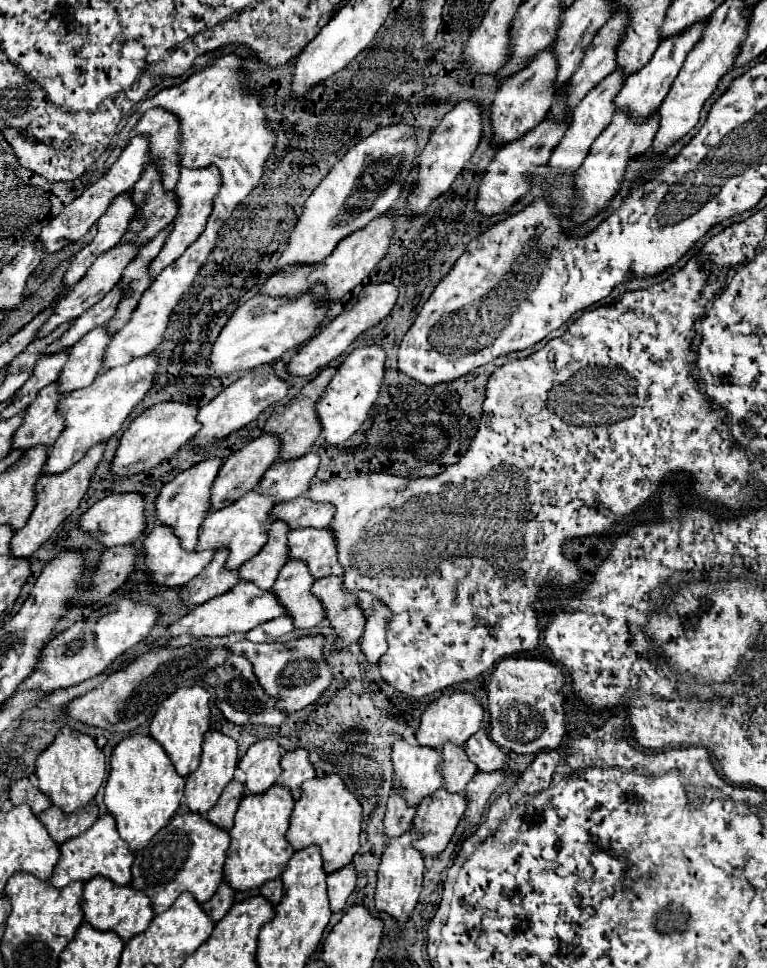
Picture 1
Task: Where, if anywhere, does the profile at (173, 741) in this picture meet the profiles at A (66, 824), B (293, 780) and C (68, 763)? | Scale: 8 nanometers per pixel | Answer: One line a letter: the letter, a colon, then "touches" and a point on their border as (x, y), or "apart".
A: apart
B: apart
C: apart

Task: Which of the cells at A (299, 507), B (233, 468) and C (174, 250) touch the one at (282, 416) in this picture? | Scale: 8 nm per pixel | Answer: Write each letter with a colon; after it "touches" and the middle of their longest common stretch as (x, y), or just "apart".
A: apart
B: touches (277, 438)
C: apart

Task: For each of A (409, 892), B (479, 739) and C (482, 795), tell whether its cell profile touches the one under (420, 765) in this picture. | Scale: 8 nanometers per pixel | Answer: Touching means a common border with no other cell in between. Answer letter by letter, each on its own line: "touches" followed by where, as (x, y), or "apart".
A: apart
B: apart
C: apart

